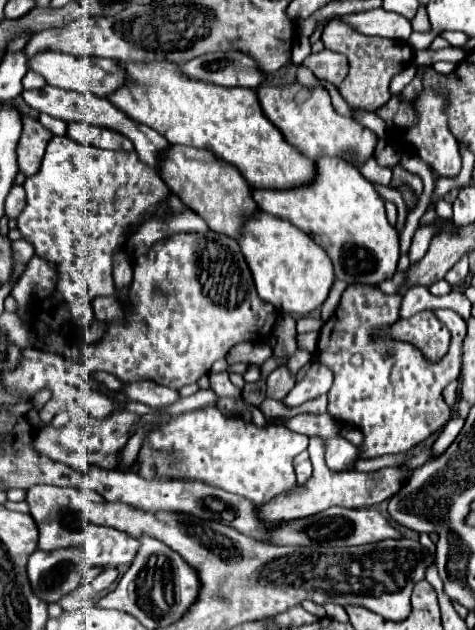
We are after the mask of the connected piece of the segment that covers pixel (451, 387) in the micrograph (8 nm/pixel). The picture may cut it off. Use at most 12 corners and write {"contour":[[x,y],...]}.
{"contour":[[458,379],[444,387],[444,401],[454,407],[458,399]]}

